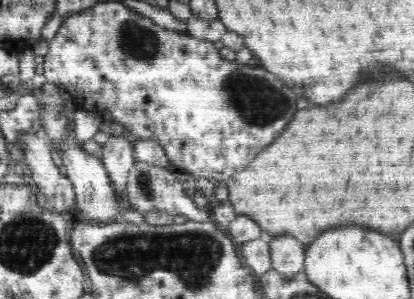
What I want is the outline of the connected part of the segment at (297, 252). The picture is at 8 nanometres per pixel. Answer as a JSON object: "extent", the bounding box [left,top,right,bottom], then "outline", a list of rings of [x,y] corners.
{"extent":[269,236,306,277],"outline":[[[291,236],[272,238],[269,244],[272,268],[284,277],[304,272],[306,246]]]}

